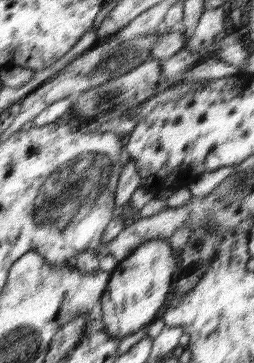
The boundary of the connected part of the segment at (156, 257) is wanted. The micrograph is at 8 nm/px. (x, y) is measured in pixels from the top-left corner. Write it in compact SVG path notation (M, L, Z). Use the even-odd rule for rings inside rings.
M151 239L117 263L111 272L111 279L104 290L100 305L104 321L103 330L108 335L128 337L143 329L156 317L168 297L172 275L176 271L176 258L174 250L170 249L170 242Z

